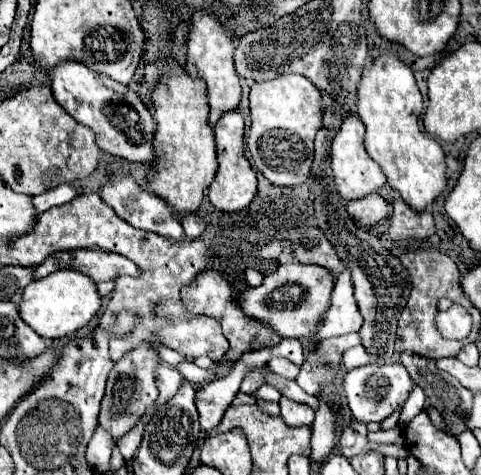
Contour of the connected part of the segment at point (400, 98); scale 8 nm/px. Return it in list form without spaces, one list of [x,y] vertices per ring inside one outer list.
[[[388,52],[376,58],[370,64],[370,70],[364,70],[358,86],[358,116],[366,126],[366,150],[386,174],[390,188],[396,190],[412,210],[426,210],[448,184],[444,150],[418,126],[422,110],[424,100],[414,74],[396,58],[396,54]]]

